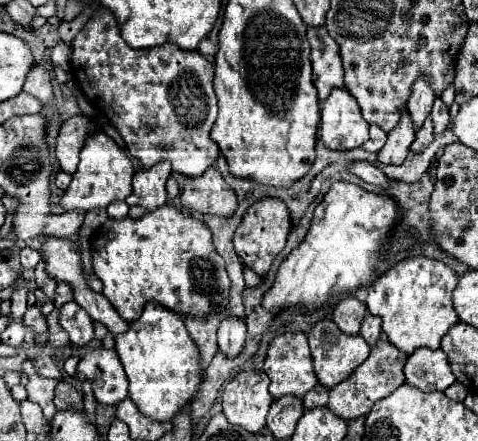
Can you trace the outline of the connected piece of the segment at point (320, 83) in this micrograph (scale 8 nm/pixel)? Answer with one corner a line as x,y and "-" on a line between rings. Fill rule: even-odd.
311,27
307,31
311,43
311,63
313,63
313,83
319,91
319,99
327,99
333,89
345,89
343,65
339,57
339,45
327,33
327,29

